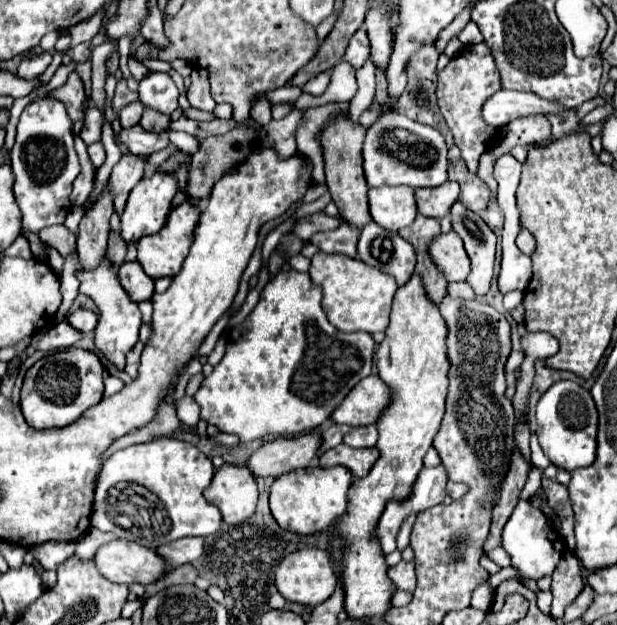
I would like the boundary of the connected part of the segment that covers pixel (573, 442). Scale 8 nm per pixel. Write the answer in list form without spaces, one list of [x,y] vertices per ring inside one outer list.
[[[573,381],[555,383],[537,403],[537,427],[535,435],[539,437],[539,445],[549,461],[563,471],[573,473],[575,469],[589,467],[595,463],[595,447],[597,447],[597,425],[599,413],[591,393]]]

